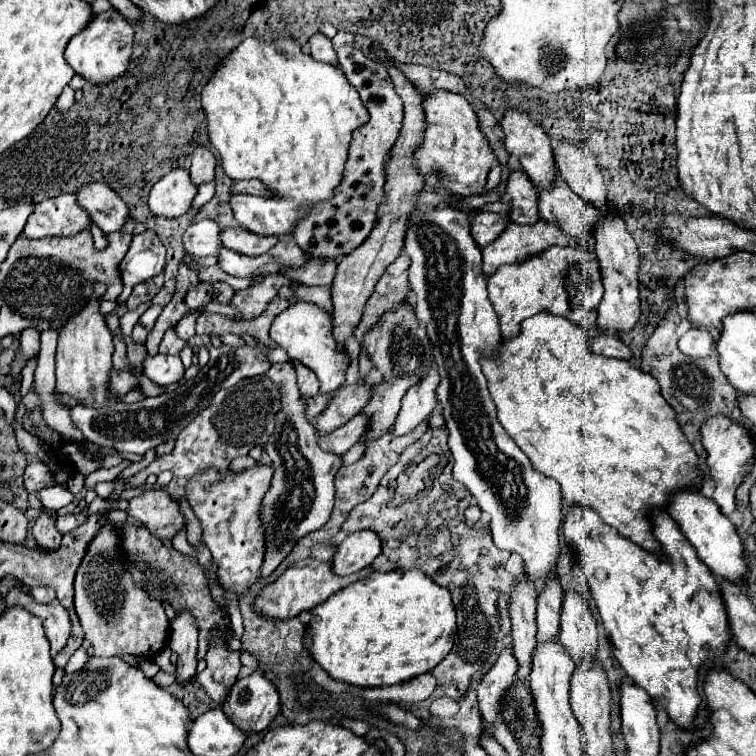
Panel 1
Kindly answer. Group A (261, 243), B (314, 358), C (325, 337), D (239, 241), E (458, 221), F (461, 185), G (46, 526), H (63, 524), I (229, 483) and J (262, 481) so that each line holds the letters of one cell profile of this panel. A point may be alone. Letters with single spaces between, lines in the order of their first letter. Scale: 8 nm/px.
A D
B C
E
F
G
H
I J

